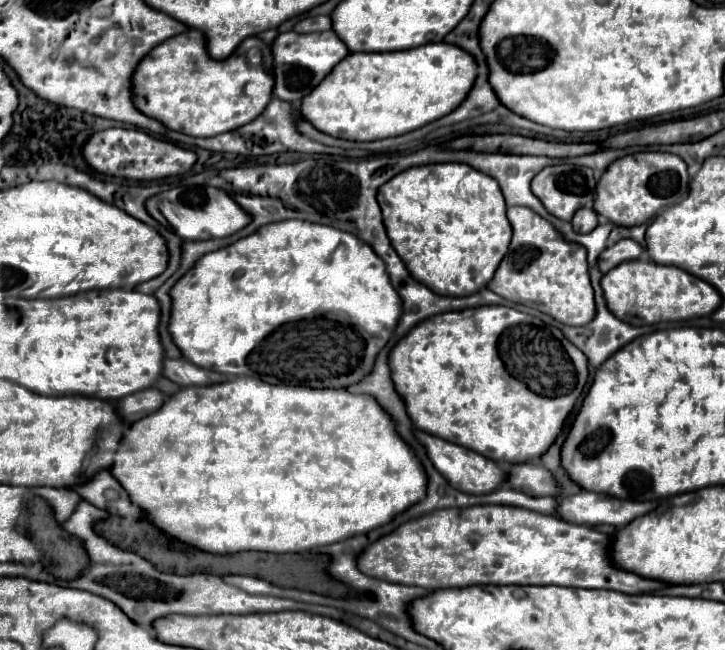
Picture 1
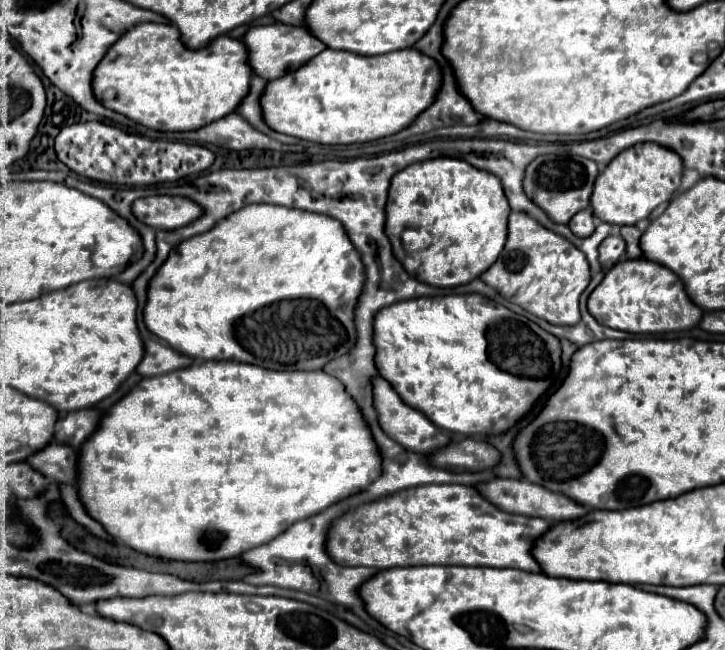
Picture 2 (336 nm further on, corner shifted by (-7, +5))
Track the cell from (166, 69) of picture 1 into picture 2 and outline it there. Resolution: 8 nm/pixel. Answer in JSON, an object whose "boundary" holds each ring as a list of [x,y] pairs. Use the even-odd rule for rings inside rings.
{"boundary":[[[143,22],[131,28],[125,36],[121,36],[109,48],[105,58],[99,62],[93,74],[93,92],[97,98],[103,100],[105,108],[125,114],[127,118],[143,126],[149,126],[159,132],[185,132],[185,130],[197,130],[205,124],[211,124],[213,120],[227,116],[229,112],[235,112],[249,92],[251,76],[253,70],[249,66],[249,52],[243,42],[229,36],[219,36],[217,40],[213,40],[209,48],[187,50],[181,44],[181,34],[173,24]],[[107,88],[113,88],[117,96],[105,100],[103,92]]]}

